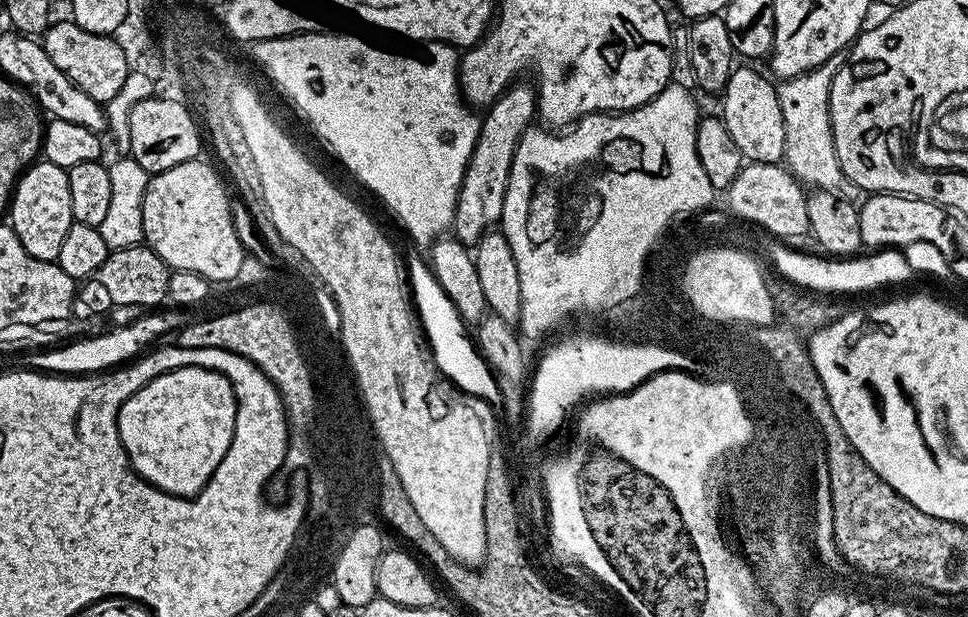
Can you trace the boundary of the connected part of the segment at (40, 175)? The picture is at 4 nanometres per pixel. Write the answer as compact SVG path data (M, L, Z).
M46 159L33 163L16 184L10 201L10 227L16 231L22 246L34 258L51 260L58 258L66 230L74 223L70 210L70 182L67 171Z

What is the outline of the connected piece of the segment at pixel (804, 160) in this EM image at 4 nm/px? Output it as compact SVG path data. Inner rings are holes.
M831 56L814 70L789 80L780 80L776 93L782 106L782 122L786 126L786 146L783 163L800 184L815 190L821 188L836 196L840 202L856 202L861 199L862 189L852 184L838 162L834 150L834 138L830 126L830 86L834 74L844 64L844 56Z

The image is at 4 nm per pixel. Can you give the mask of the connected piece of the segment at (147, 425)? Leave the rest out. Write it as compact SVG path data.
M180 367L136 391L120 407L119 440L132 468L173 496L193 497L208 483L232 444L236 395L232 381L204 367Z

